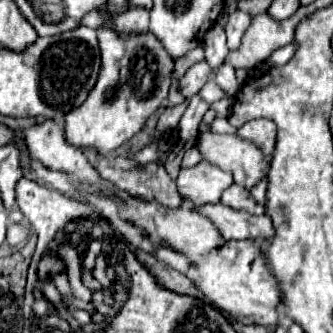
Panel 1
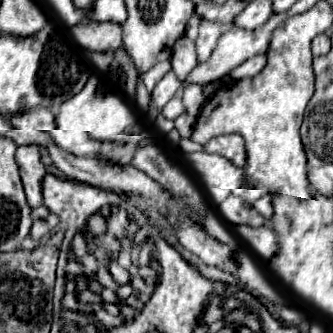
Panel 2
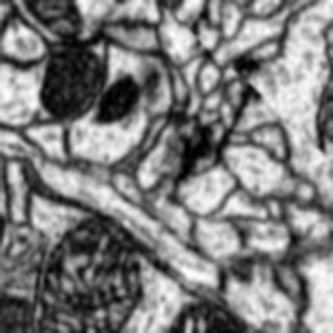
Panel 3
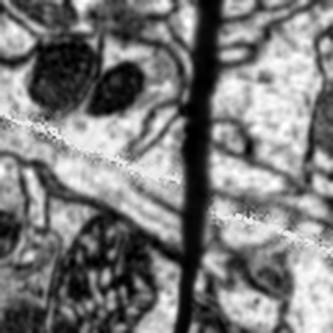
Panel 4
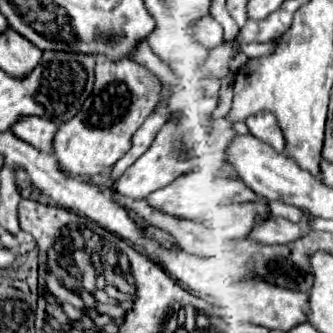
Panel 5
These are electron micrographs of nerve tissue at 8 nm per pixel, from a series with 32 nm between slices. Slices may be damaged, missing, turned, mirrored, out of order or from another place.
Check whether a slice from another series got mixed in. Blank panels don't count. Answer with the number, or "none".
none

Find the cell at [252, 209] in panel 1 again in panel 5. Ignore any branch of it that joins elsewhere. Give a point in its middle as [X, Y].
[228, 192]

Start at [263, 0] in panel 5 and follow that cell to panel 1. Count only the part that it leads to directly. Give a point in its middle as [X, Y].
[286, 4]

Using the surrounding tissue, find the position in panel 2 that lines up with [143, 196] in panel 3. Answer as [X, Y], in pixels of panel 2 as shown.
[168, 176]

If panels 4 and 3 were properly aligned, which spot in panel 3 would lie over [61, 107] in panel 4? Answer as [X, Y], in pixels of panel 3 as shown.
[66, 114]

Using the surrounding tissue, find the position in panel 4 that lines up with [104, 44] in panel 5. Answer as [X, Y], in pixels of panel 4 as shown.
[112, 28]

